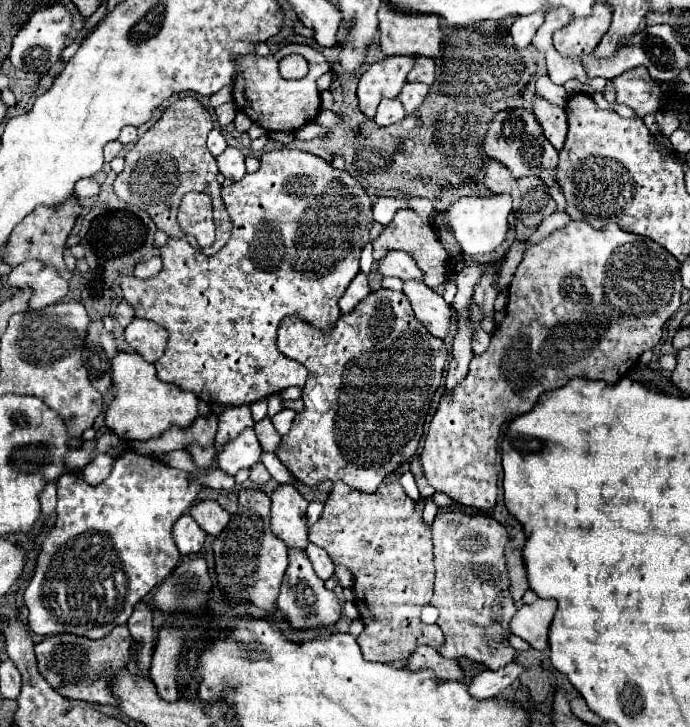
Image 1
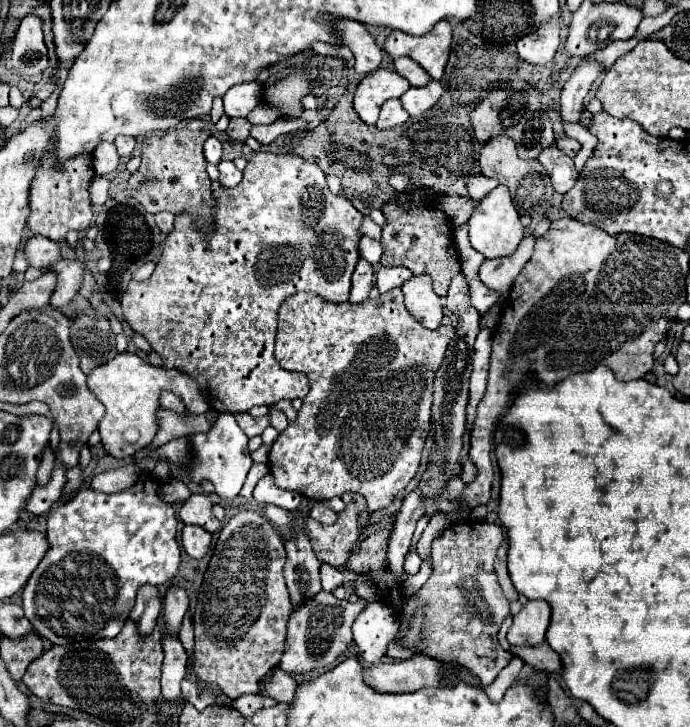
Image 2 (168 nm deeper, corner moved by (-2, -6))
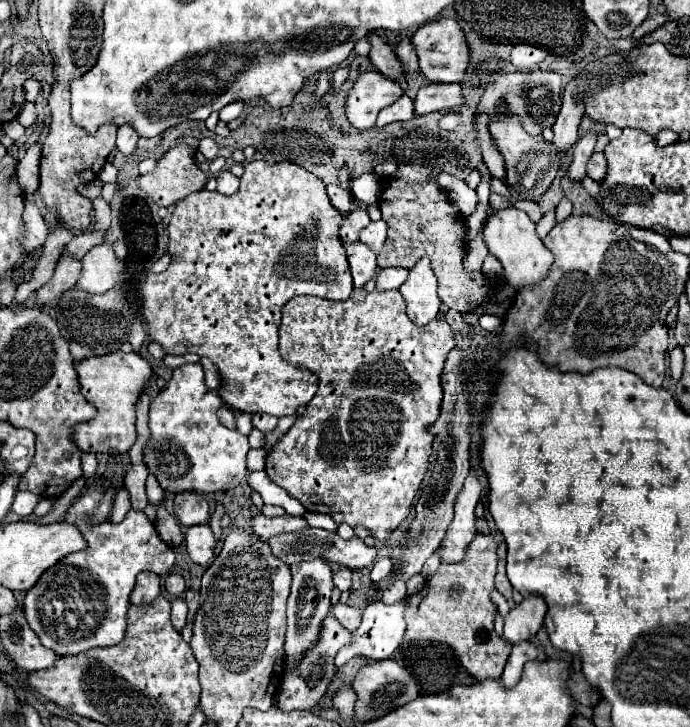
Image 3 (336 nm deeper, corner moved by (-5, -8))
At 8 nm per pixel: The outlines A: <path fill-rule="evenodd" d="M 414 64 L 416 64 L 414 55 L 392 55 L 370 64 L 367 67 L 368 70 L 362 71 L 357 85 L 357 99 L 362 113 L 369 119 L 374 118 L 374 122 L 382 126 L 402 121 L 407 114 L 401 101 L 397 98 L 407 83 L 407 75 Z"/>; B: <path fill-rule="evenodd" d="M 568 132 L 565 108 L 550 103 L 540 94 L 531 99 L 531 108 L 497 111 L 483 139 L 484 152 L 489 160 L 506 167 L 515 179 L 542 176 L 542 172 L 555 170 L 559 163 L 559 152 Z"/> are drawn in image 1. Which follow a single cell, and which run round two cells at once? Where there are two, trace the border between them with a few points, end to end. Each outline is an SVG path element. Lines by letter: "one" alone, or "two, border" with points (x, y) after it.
A: two, border (396, 98), (383, 98), (377, 104), (373, 117)
B: two, border (529, 108), (528, 110), (539, 124), (545, 138), (559, 151)

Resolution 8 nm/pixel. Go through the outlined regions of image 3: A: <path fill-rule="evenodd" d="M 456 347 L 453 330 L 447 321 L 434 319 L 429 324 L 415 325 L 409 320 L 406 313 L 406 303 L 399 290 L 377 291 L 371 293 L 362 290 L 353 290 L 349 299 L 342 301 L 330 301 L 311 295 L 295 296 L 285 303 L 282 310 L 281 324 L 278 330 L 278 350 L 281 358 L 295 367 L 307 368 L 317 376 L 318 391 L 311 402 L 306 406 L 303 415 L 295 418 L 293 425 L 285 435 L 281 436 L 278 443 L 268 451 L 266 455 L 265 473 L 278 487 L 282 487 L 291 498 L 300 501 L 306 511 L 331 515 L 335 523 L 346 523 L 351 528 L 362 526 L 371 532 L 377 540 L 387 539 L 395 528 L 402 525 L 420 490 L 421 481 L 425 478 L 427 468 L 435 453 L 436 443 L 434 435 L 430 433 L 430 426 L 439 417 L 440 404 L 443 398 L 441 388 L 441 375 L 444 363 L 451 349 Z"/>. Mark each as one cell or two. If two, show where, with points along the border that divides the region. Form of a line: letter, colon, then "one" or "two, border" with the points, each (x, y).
A: one

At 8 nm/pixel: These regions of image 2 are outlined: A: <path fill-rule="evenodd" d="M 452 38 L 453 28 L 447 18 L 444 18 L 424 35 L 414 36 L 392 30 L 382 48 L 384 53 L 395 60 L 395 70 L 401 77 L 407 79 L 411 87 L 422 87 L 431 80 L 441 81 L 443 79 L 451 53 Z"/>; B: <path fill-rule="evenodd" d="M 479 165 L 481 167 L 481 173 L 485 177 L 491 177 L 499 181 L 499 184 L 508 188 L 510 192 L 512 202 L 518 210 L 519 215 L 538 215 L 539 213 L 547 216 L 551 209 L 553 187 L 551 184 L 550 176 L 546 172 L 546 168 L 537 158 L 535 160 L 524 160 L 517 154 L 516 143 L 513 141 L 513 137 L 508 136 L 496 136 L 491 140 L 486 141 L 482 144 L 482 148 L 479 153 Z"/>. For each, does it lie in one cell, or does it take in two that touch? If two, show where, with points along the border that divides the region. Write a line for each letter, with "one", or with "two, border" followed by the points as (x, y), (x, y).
A: two, border (395, 60), (399, 56), (412, 58), (431, 79)
B: one

